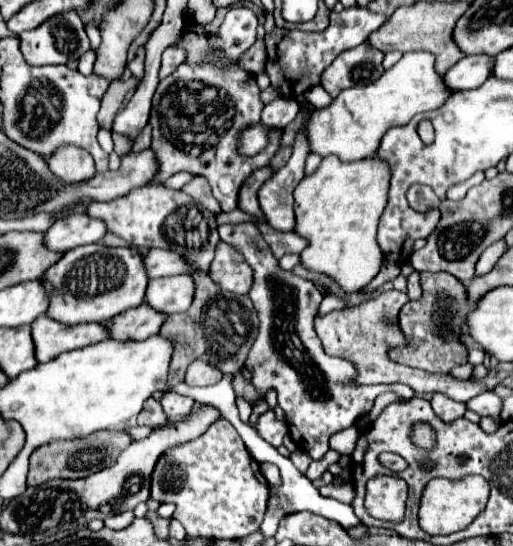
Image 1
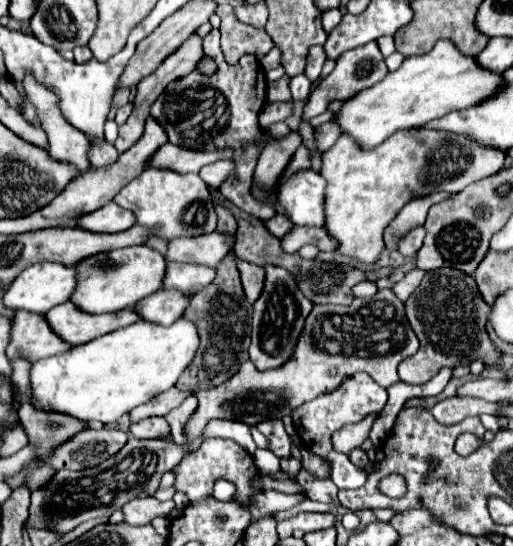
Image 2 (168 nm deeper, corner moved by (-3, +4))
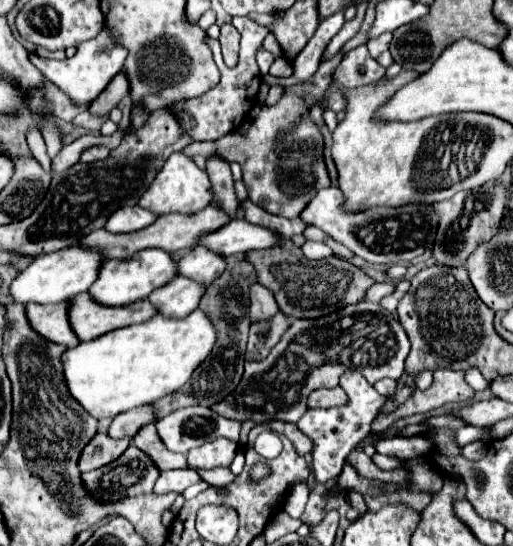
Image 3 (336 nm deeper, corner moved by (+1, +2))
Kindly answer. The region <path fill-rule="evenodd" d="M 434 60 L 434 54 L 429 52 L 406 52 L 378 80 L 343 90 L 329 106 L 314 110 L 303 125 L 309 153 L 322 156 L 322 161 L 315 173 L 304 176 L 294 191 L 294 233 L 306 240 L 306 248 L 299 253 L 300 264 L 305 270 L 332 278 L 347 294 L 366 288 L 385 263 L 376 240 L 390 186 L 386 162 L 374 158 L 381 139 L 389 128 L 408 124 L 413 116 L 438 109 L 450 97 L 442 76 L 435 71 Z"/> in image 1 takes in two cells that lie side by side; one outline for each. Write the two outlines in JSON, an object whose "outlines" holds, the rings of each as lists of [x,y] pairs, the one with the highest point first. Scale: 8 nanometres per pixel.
{"outlines":[[[[406,52],[378,80],[347,88],[329,106],[314,110],[303,125],[309,153],[322,158],[337,156],[345,163],[374,157],[389,128],[408,124],[413,116],[438,109],[450,97],[442,76],[435,71],[434,60],[434,54],[429,52]]],[[[337,156],[322,158],[315,173],[304,176],[294,191],[294,233],[306,240],[306,248],[299,253],[301,266],[310,272],[321,272],[332,278],[347,294],[366,288],[385,263],[376,236],[379,219],[387,205],[389,186],[390,173],[385,161],[372,157],[345,163]]]]}

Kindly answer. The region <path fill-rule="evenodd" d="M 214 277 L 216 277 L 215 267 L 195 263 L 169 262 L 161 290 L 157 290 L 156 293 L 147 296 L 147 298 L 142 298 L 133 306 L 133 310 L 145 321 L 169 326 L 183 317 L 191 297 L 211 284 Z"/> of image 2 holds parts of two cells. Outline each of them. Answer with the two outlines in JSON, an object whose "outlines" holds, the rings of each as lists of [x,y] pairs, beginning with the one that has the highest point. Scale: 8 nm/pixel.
{"outlines":[[[[169,262],[162,288],[176,289],[192,297],[211,284],[214,277],[216,277],[215,267],[195,263]]],[[[161,288],[151,296],[142,298],[133,306],[133,310],[145,321],[169,326],[183,317],[190,300],[189,295],[180,293],[179,290]]]]}

